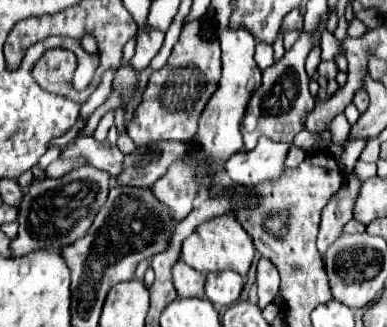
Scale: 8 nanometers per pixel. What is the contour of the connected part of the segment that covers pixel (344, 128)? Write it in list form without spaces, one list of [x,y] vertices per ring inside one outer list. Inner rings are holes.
[[[338,115],[336,119],[332,119],[330,123],[330,133],[332,133],[332,143],[344,143],[346,135],[350,133],[350,123],[346,121],[344,115]]]

